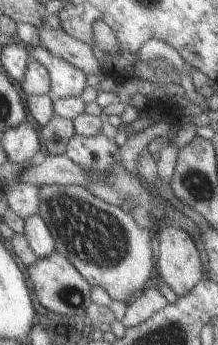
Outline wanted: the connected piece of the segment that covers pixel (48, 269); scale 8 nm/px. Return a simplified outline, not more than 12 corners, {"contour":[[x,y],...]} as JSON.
{"contour":[[54,251],[27,269],[38,301],[85,316],[92,287]]}

